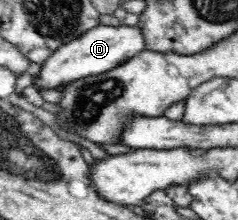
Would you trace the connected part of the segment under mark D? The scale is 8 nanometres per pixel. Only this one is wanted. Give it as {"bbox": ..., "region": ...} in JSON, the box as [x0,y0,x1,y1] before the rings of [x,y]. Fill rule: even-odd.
{"bbox":[33,23,148,90],"region":[[[99,23],[96,27],[86,31],[84,35],[80,35],[78,39],[62,45],[56,53],[52,53],[42,63],[40,77],[33,84],[37,86],[38,90],[58,89],[66,82],[110,71],[144,50],[148,50],[148,42],[146,42],[146,34],[142,32],[142,28],[127,24],[111,26]]]}

